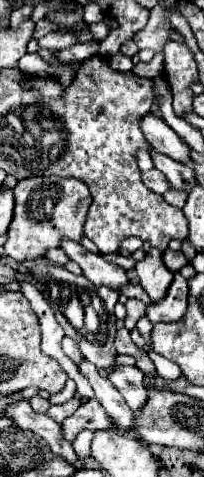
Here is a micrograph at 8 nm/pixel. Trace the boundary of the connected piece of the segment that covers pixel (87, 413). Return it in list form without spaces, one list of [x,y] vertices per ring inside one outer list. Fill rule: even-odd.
[[[89,399],[87,403],[79,407],[79,411],[75,411],[71,417],[63,421],[63,437],[69,443],[73,443],[77,433],[83,429],[107,431],[107,429],[117,429],[117,427],[115,423],[111,423],[111,419],[107,419],[107,413],[103,411],[101,403],[95,399]]]

